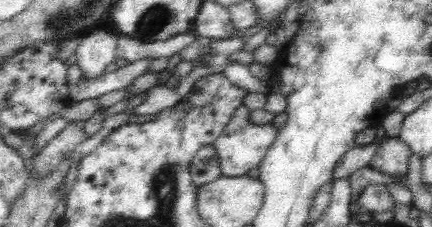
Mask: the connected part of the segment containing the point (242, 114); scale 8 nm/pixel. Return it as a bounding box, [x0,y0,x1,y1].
[212,105,277,177]

